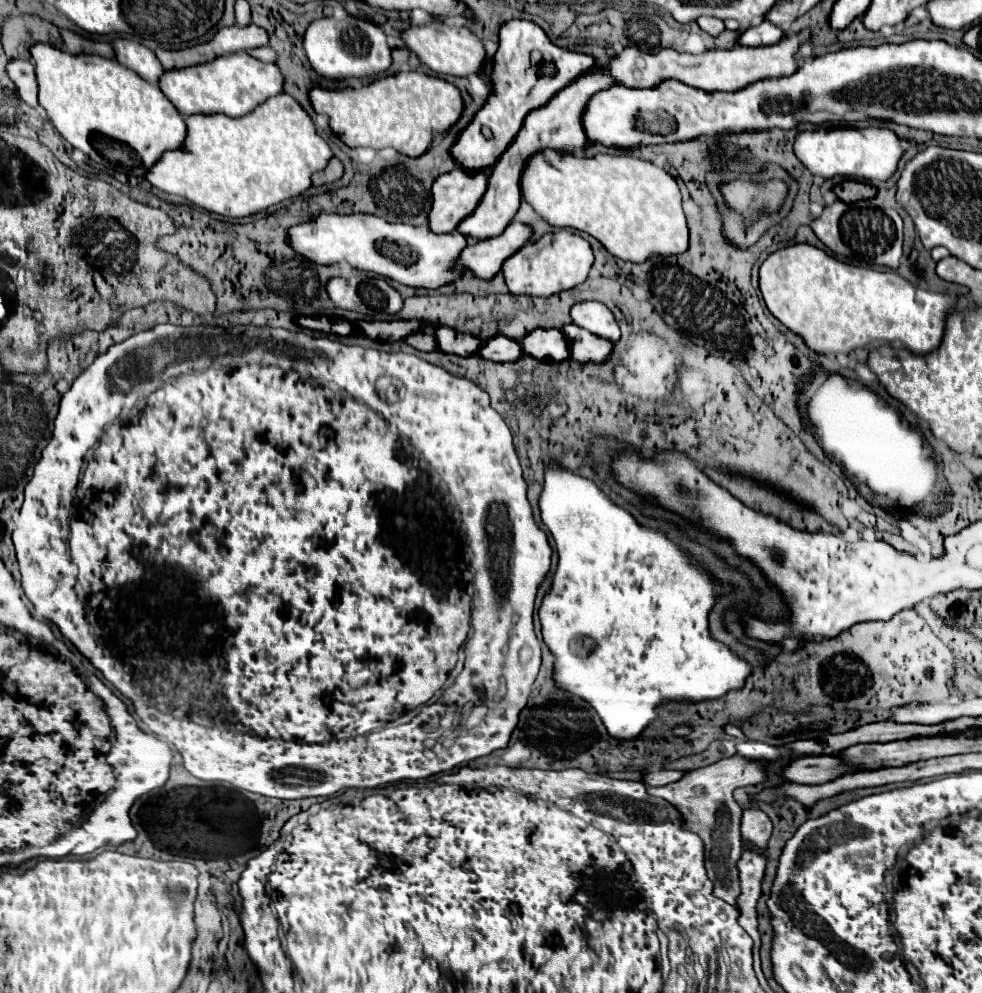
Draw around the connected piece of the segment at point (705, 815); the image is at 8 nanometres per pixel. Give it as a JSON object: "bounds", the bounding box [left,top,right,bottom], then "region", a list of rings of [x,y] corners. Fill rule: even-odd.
{"bounds":[646,756,766,904],"region":[[[730,756],[716,764],[688,772],[688,776],[684,776],[684,780],[680,780],[680,782],[646,788],[652,796],[664,798],[670,804],[674,804],[682,812],[682,816],[686,820],[686,828],[704,838],[708,878],[712,878],[712,882],[714,882],[714,894],[718,898],[726,900],[728,904],[736,904],[736,896],[740,894],[736,860],[740,858],[742,808],[732,798],[732,792],[738,786],[750,786],[750,784],[762,782],[764,766],[766,766],[766,762],[754,762],[754,760],[746,760],[742,756]]]}

